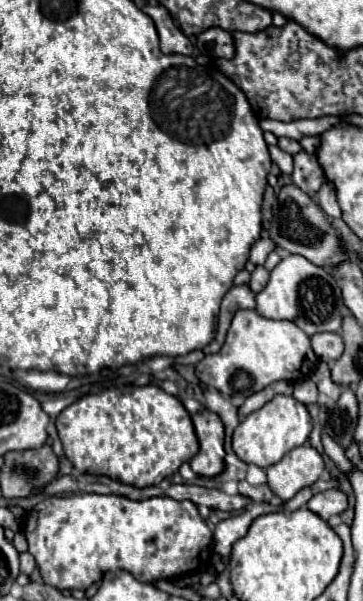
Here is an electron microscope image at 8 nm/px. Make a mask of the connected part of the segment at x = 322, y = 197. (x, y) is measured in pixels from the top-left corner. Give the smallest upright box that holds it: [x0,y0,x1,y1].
[317,181,341,217]

